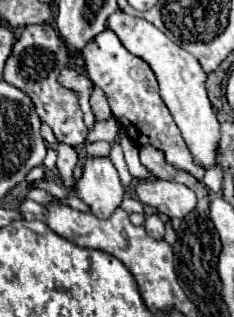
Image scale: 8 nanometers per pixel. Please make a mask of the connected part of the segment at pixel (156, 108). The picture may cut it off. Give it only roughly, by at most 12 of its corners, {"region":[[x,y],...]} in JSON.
{"region":[[105,28],[85,70],[139,146],[203,180],[143,58]]}

